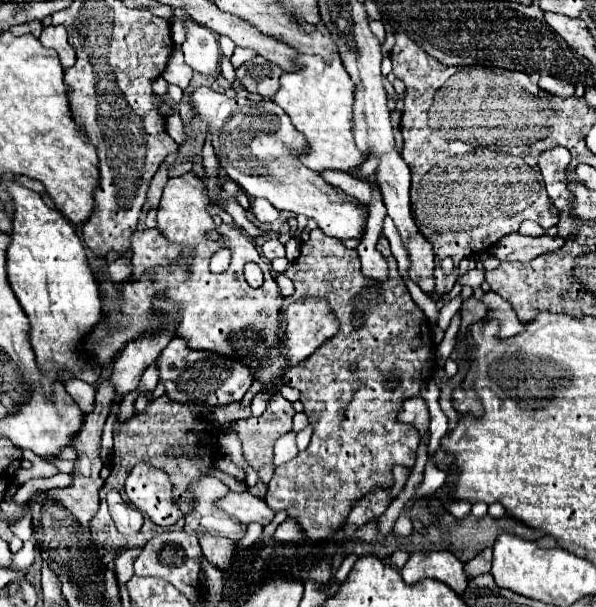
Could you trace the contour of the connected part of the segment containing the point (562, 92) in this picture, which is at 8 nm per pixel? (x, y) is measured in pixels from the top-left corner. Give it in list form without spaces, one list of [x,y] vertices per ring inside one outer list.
[[[541,76],[539,88],[551,96],[557,96],[557,98],[571,98],[575,92],[575,86],[571,82],[561,82],[561,80],[549,78],[549,76]]]

